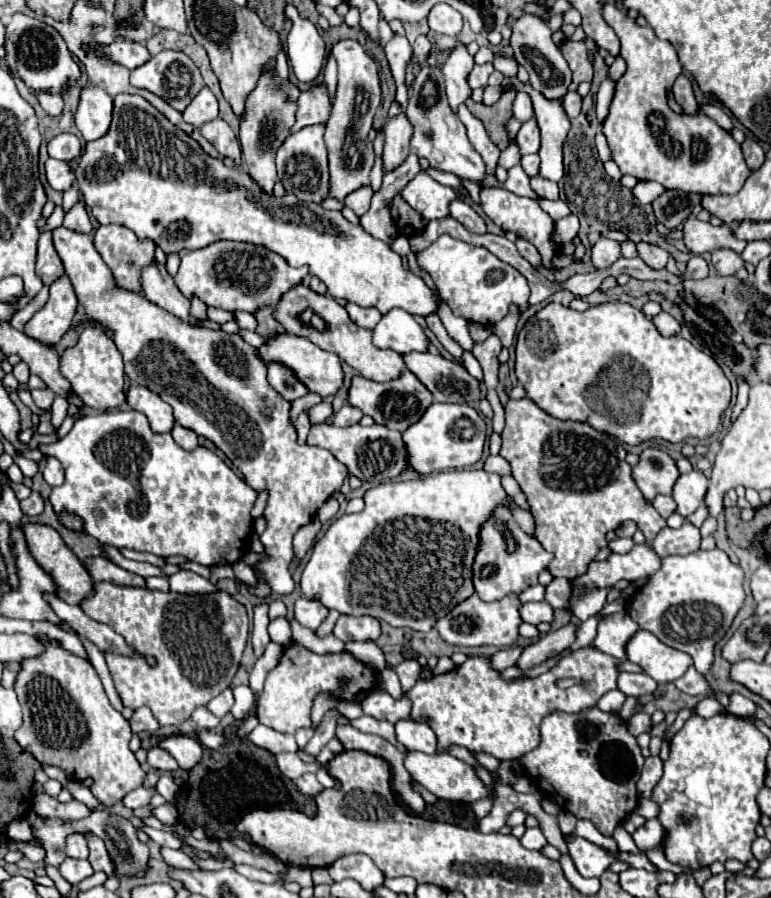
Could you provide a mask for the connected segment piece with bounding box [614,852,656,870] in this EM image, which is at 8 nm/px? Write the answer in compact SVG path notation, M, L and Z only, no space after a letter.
M614 852L620 860L626 860L626 862L630 862L632 864L632 868L644 868L644 870L656 870L656 866L652 866L650 862L648 862L648 858L646 858L646 854L644 852L640 852L640 854L624 854L624 852Z

